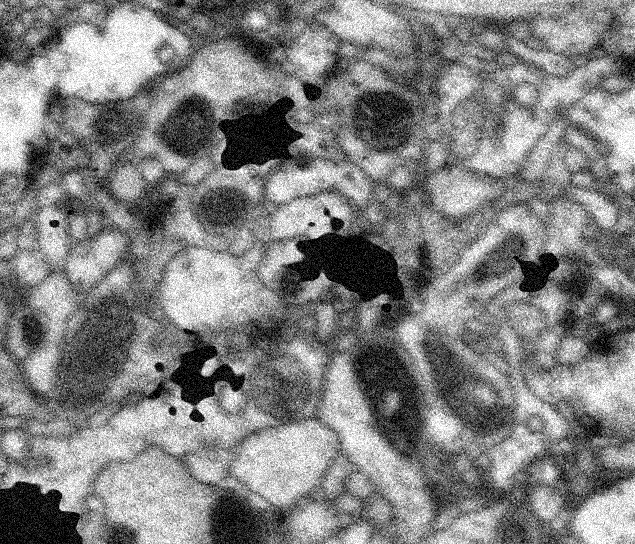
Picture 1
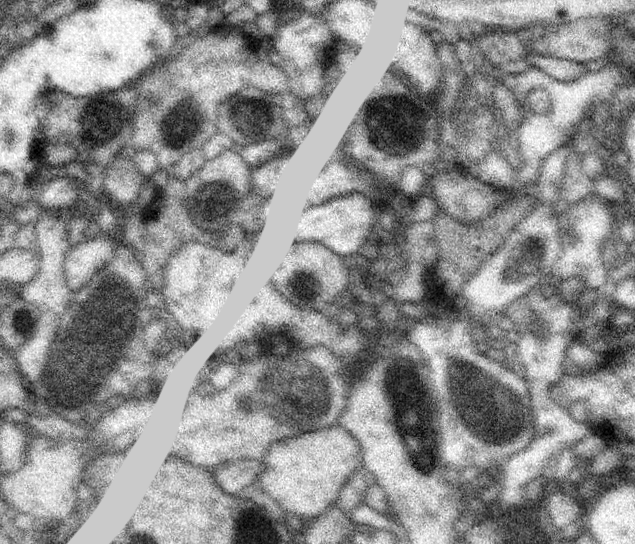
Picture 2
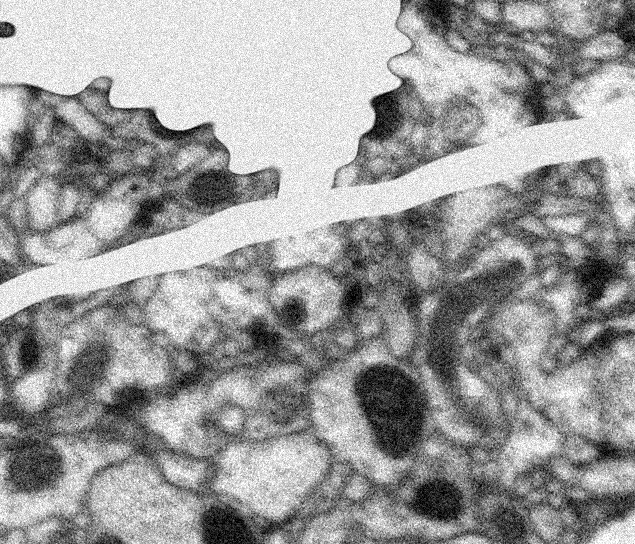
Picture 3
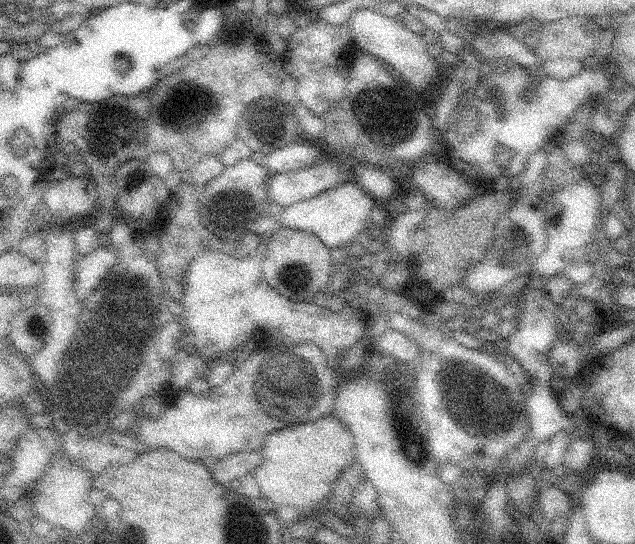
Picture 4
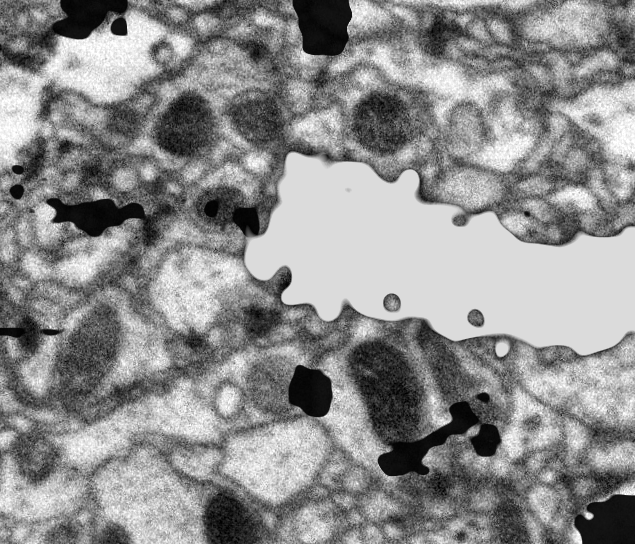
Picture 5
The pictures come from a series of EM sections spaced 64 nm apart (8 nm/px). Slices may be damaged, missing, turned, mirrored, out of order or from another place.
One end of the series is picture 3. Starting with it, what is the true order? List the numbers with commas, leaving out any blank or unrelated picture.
3, 5, 1, 2, 4

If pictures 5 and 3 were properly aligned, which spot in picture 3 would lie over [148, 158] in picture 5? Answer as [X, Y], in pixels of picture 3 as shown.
[143, 143]

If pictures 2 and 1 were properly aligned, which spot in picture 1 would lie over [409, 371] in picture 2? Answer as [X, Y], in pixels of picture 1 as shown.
[391, 361]

